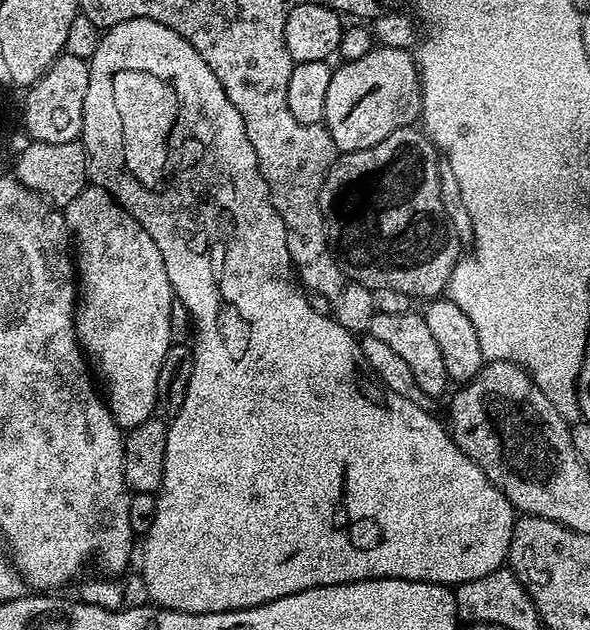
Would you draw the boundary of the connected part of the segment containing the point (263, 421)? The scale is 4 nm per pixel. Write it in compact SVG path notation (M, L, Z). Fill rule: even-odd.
M139 18L139 19L138 19L138 20L130 20L130 21L129 21L129 22L123 22L123 23L122 23L122 24L118 24L118 25L117 25L117 26L113 26L113 27L112 27L112 29L110 29L110 30L105 30L105 31L103 31L103 34L102 34L102 37L101 37L101 38L100 38L100 39L99 39L99 42L98 42L98 44L97 44L97 50L96 50L96 51L95 51L95 52L94 52L94 54L93 54L93 56L92 56L92 58L91 58L91 59L90 59L90 61L89 61L89 64L88 64L88 67L89 67L89 68L90 68L90 88L86 88L86 104L85 104L85 105L84 105L84 132L83 132L83 135L82 135L82 141L83 141L83 143L84 143L84 150L85 150L85 152L87 152L87 154L88 154L88 177L89 177L89 179L90 179L90 182L91 182L91 185L93 185L93 186L98 186L98 187L100 187L100 189L101 189L101 190L107 190L107 191L108 191L108 193L109 193L109 194L111 194L111 195L112 195L112 197L113 197L113 198L115 198L115 199L116 199L116 201L117 201L117 202L119 202L119 203L120 203L120 205L121 205L121 206L123 206L123 207L124 207L124 209L125 209L125 210L127 210L127 211L128 211L128 213L129 213L129 214L132 214L132 215L133 215L133 216L134 216L134 220L138 220L138 224L142 224L142 228L146 228L146 232L150 232L150 236L151 236L151 237L152 237L152 239L153 239L153 240L154 240L154 244L158 244L158 248L159 248L159 249L160 249L160 251L161 251L161 252L162 252L162 264L166 264L166 276L170 276L170 284L171 284L171 285L172 285L172 292L173 292L173 295L175 295L175 297L176 297L176 298L177 298L177 299L178 299L178 300L179 300L179 302L181 302L181 303L182 303L182 304L186 304L186 308L187 308L187 309L188 309L188 311L189 311L189 312L190 312L190 313L191 313L191 314L192 314L192 325L193 325L193 327L194 327L194 345L193 345L193 346L192 346L192 371L191 371L191 372L190 372L190 388L186 388L186 400L182 400L182 408L181 408L181 409L180 409L180 410L178 410L178 411L175 411L175 414L174 414L174 417L173 417L173 418L176 418L176 419L174 419L174 420L173 420L173 419L171 419L171 422L170 422L170 425L169 425L169 428L168 428L168 439L167 439L167 440L166 440L166 464L165 464L165 465L164 465L164 479L163 479L163 480L162 480L162 484L161 484L161 485L160 485L160 489L159 489L159 491L158 491L158 497L157 497L157 498L156 498L156 499L155 499L155 505L154 505L154 512L156 512L156 515L154 515L154 516L153 516L153 518L152 518L152 523L150 523L150 524L149 524L149 526L148 526L148 535L146 535L146 536L145 536L145 538L144 538L144 555L142 555L142 556L141 556L141 558L140 558L140 567L138 567L138 570L139 570L139 573L140 573L140 574L142 574L142 575L143 575L143 577L144 577L144 580L145 580L145 584L146 584L146 588L147 588L147 589L148 589L148 590L149 590L149 596L150 596L150 599L151 599L151 601L152 601L152 602L153 602L153 603L155 603L155 605L157 605L157 606L159 606L159 607L161 607L161 608L163 608L163 609L165 609L165 610L177 610L177 611L178 611L178 612L186 612L186 613L187 613L187 614L213 614L213 613L214 613L214 612L230 612L230 611L231 611L231 610L245 610L245 609L246 609L246 608L254 608L254 607L255 607L255 606L261 606L261 605L262 605L262 604L266 604L266 603L267 603L267 602L273 602L273 601L274 601L274 600L278 600L278 599L279 599L279 598L281 598L281 597L282 597L282 596L294 596L294 595L295 595L295 594L297 594L297 593L298 593L298 592L302 592L302 591L303 591L303 590L305 590L305 589L306 589L306 588L318 588L318 587L319 587L319 586L329 586L329 585L330 585L330 584L346 584L346 583L347 583L347 582L361 582L361 581L362 581L362 580L370 580L370 579L371 579L371 578L401 578L401 579L402 579L402 580L414 580L414 581L415 581L415 582L438 582L438 583L440 583L440 585L441 585L441 586L446 586L446 587L449 587L449 588L455 588L455 587L457 587L457 586L459 586L459 585L460 585L460 583L461 583L461 582L465 582L465 581L466 581L466 580L478 580L478 576L486 576L486 575L487 575L487 574L489 574L489 573L490 573L490 572L494 572L494 571L495 571L495 570L498 570L498 569L501 569L501 567L503 567L503 566L504 566L504 565L505 565L505 562L506 562L506 559L507 559L507 557L508 557L508 549L509 549L509 548L510 548L510 540L511 540L511 539L512 539L512 523L513 523L513 521L514 521L514 508L513 508L513 506L512 506L512 505L511 505L511 504L510 504L510 500L506 500L506 496L505 496L505 495L504 495L504 493L503 493L503 492L501 492L501 490L500 490L500 489L499 489L499 488L497 488L497 487L496 487L496 486L495 486L495 485L494 485L494 484L490 484L490 480L489 480L489 479L488 479L488 477L487 477L487 476L486 476L486 472L482 472L482 468L481 468L481 467L480 467L480 465L478 465L478 463L476 463L476 462L475 462L475 461L474 461L474 460L473 460L473 459L472 459L472 458L467 458L467 457L466 457L466 456L465 456L465 455L464 455L464 453L463 453L463 452L462 452L462 451L461 451L461 450L460 450L460 449L459 449L459 448L458 448L458 444L457 444L457 443L456 443L456 442L455 442L455 440L454 440L454 439L453 439L453 438L452 438L452 435L451 435L451 433L450 433L450 431L449 431L449 429L448 429L448 427L447 427L447 425L445 425L445 423L444 423L444 422L443 422L443 421L441 421L441 419L440 419L440 422L439 422L439 420L438 420L438 419L436 419L436 418L435 418L435 416L434 416L434 415L435 415L435 413L432 413L432 412L429 412L429 411L426 411L426 410L423 410L423 409L422 409L422 408L418 408L418 404L410 404L410 400L406 400L406 399L405 399L405 398L403 398L403 397L402 397L402 396L398 396L398 392L390 392L390 388L386 388L386 384L384 384L384 383L382 383L382 382L380 382L380 379L378 379L378 377L377 377L377 375L376 375L376 373L375 373L375 371L373 371L373 370L372 370L372 369L371 369L371 367L370 367L370 366L369 366L369 363L368 363L368 360L367 360L367 358L366 358L366 356L364 356L364 355L363 355L363 350L362 350L362 348L361 348L361 347L360 347L360 343L359 343L359 341L358 341L358 338L357 338L357 335L356 335L356 334L355 334L355 333L353 333L353 331L350 331L350 330L347 330L347 329L346 329L346 328L342 328L342 324L338 324L338 323L337 323L337 322L336 322L336 320L335 320L335 318L333 318L333 317L331 317L331 316L326 316L326 315L319 315L319 314L318 314L318 313L317 313L317 312L314 312L314 310L313 310L313 309L312 309L312 308L310 308L310 306L309 306L309 305L308 305L308 304L307 304L307 296L306 296L306 293L305 293L305 291L304 291L304 290L303 290L303 289L301 289L301 287L300 287L300 286L299 286L299 285L297 285L297 283L296 283L296 282L295 282L295 281L293 281L293 279L292 279L292 277L293 277L293 274L294 274L294 271L293 271L293 269L292 269L292 261L291 261L291 260L290 260L290 252L289 252L289 251L288 251L288 249L287 249L287 248L286 248L286 228L285 228L285 227L284 227L284 225L283 225L283 224L282 224L282 216L278 216L278 208L274 208L274 204L273 204L273 203L272 203L272 197L271 197L271 196L270 196L270 188L269 188L269 187L268 187L268 185L267 185L267 184L266 184L266 180L265 180L265 179L264 179L264 177L263 177L263 176L262 176L262 172L261 172L261 171L260 171L260 169L259 169L259 168L258 168L258 156L254 156L254 148L250 148L250 140L249 140L249 139L248 139L248 137L247 137L247 136L246 136L246 128L245 128L245 127L244 127L244 125L243 125L243 124L242 124L242 116L238 116L238 108L234 108L234 104L230 104L230 100L229 100L229 99L228 99L228 97L227 97L227 96L226 96L226 92L225 92L225 91L224 91L224 89L223 89L223 88L222 88L222 84L218 84L218 76L214 76L214 72L210 72L210 68L209 68L209 67L208 67L208 65L207 65L207 64L206 64L206 60L202 60L202 56L198 56L198 52L194 52L194 48L193 48L193 47L192 47L192 46L191 46L191 45L190 45L190 43L189 43L189 42L188 42L188 41L187 41L187 40L185 40L185 39L184 39L184 38L183 38L183 37L182 37L182 36L178 36L178 32L174 32L174 31L173 31L173 30L171 30L171 29L170 29L170 28L166 28L166 27L165 27L165 26L163 26L163 25L162 25L162 24L158 24L158 23L157 23L157 22L151 22L151 21L150 21L150 20L146 20L146 19L145 19L145 18Z

